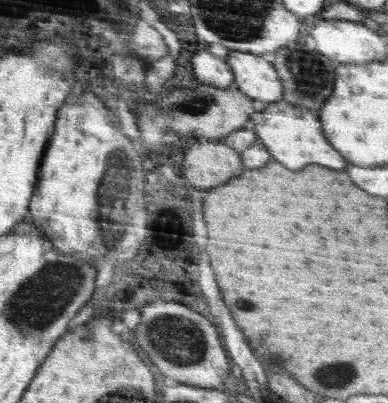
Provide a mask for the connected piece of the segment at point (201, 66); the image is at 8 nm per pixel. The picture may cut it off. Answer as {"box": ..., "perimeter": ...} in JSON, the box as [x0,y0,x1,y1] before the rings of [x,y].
{"box":[192,50,234,89],"perimeter":[[[200,50],[194,54],[192,64],[196,79],[202,85],[228,89],[234,81],[233,71],[226,63],[225,56],[214,56],[208,50]]]}

